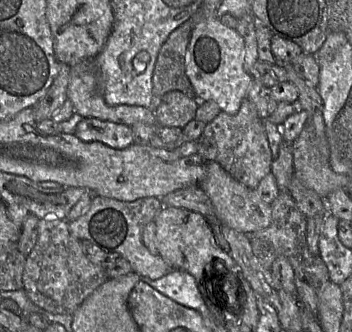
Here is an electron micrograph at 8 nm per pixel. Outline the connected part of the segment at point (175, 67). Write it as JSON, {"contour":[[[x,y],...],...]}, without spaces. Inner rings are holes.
{"contour":[[[187,20],[168,36],[162,45],[153,70],[153,108],[159,105],[162,96],[169,91],[180,91],[196,98],[195,91],[185,74],[185,55],[192,27]]]}

